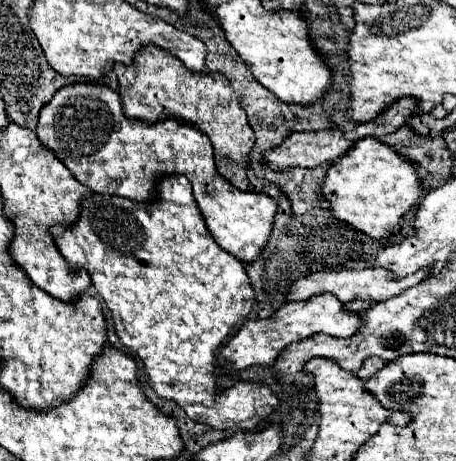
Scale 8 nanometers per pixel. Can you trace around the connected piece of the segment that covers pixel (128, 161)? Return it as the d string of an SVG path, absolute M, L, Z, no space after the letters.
M73 83L61 87L39 113L37 137L79 183L101 195L151 201L155 197L155 179L173 173L185 175L193 185L193 197L209 233L217 245L239 261L247 263L257 259L271 235L277 201L265 193L231 187L215 169L213 147L207 135L179 119L165 119L153 125L127 119L119 93L109 85Z

